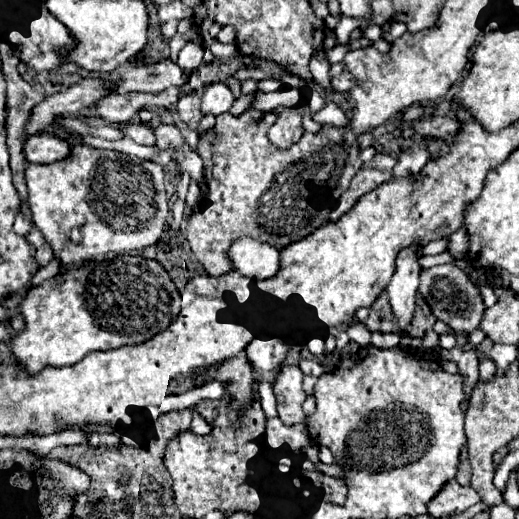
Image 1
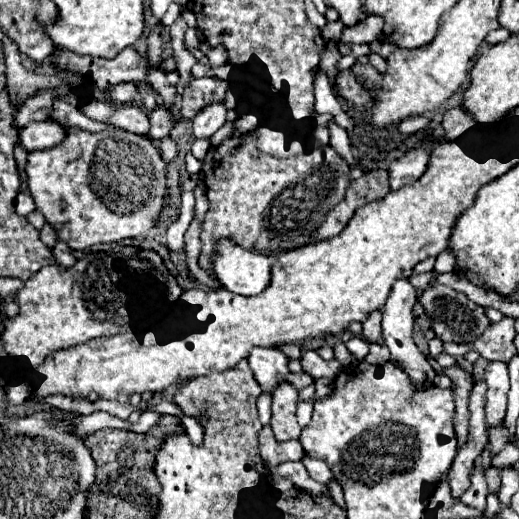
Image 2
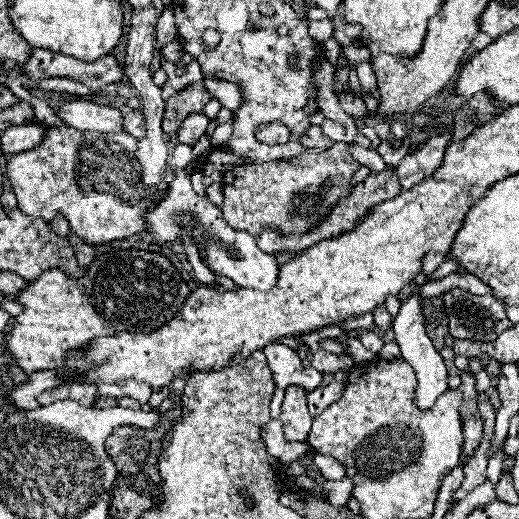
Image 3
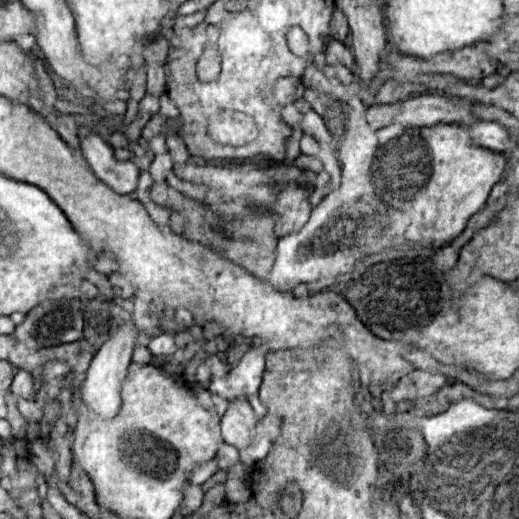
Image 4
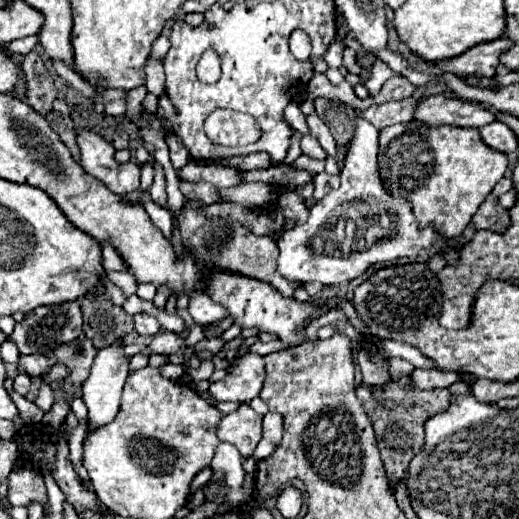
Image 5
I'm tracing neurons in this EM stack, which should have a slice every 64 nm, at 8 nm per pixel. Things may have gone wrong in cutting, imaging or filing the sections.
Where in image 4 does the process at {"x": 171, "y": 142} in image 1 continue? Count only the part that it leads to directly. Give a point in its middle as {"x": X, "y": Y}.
{"x": 383, "y": 116}

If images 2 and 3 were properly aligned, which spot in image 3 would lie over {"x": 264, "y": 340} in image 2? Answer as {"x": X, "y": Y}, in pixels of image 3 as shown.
{"x": 278, "y": 337}

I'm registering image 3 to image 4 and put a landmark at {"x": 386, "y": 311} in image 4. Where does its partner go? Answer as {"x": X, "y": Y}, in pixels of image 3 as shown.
{"x": 146, "y": 308}

